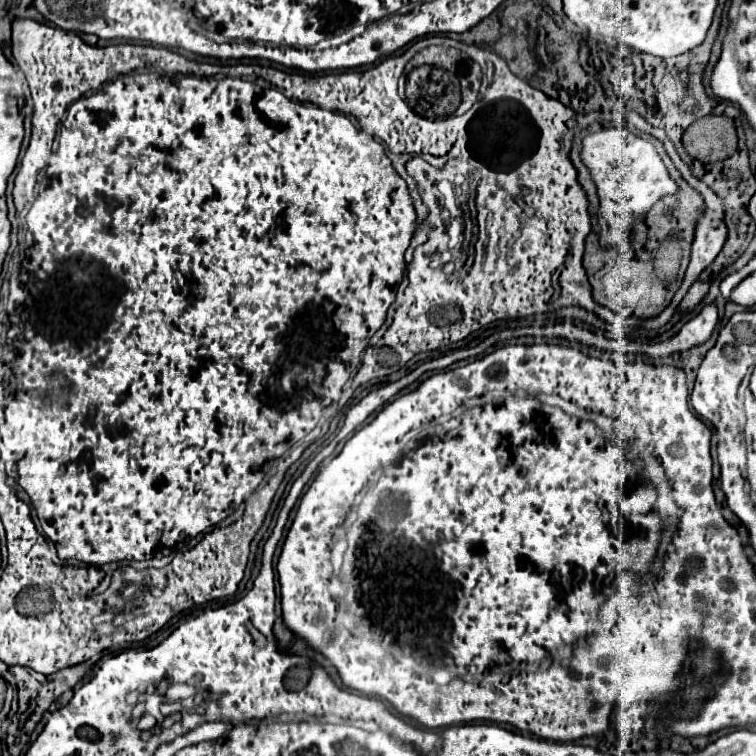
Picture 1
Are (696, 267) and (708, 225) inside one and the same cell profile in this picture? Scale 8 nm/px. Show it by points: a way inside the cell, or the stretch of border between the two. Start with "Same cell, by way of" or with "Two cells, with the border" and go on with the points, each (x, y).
Same cell, by way of (695, 250)

